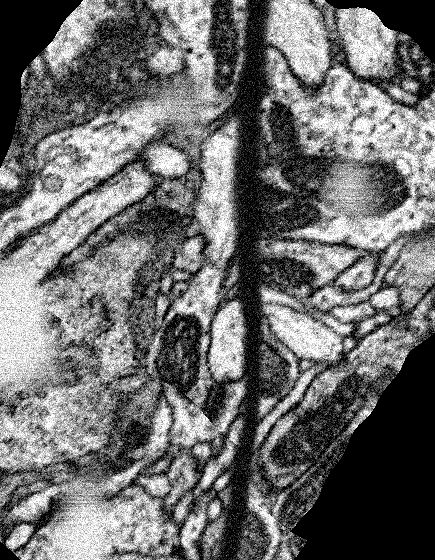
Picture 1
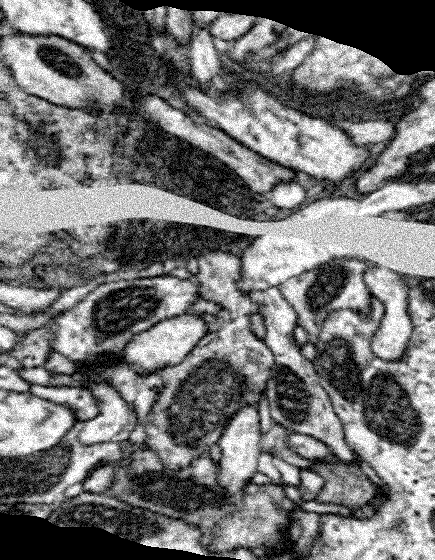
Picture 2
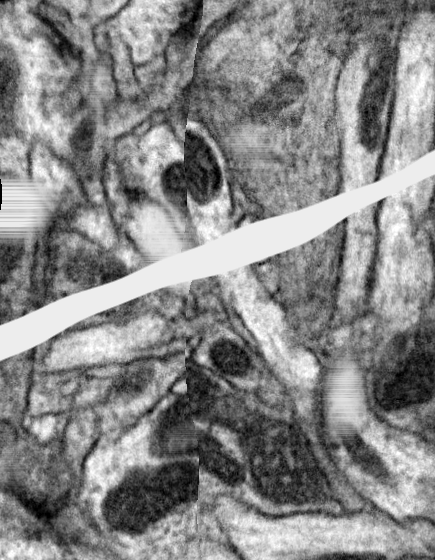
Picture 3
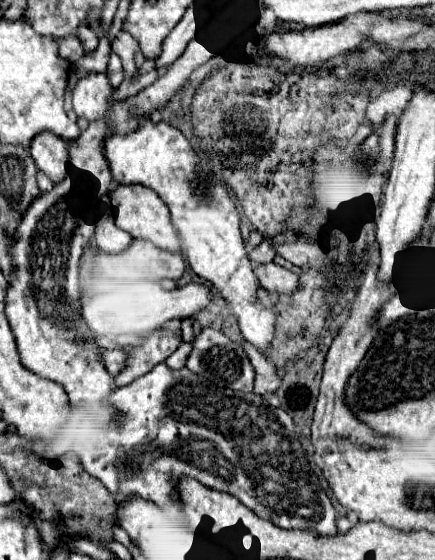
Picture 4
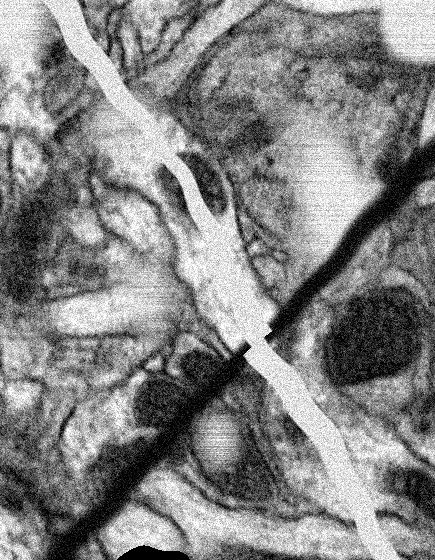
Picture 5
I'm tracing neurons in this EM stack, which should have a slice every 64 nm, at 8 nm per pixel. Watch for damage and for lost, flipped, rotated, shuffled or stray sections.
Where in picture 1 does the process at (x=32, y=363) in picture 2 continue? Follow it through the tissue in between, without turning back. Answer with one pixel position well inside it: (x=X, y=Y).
(x=183, y=474)

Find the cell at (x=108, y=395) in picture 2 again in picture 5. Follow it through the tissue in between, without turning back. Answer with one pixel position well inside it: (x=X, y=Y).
(x=84, y=228)

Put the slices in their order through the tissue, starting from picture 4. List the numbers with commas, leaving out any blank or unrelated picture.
4, 5, 3, 1, 2

